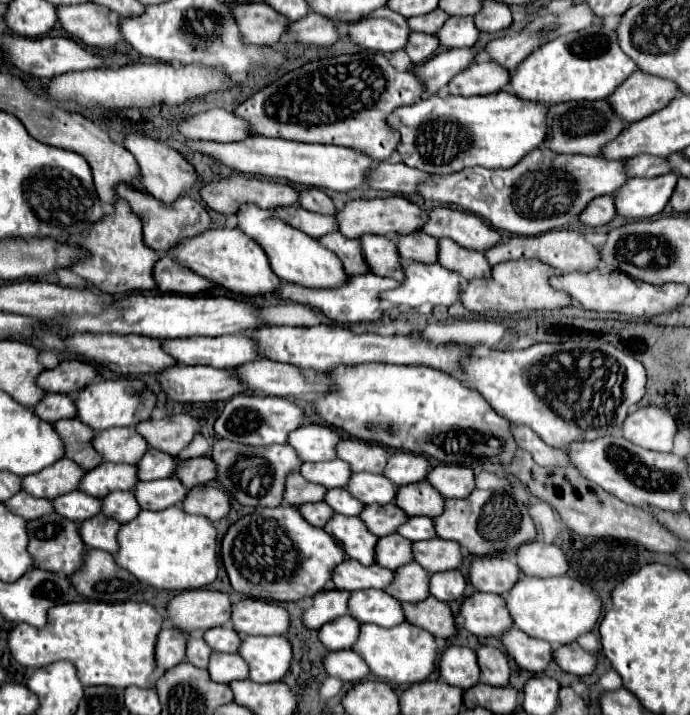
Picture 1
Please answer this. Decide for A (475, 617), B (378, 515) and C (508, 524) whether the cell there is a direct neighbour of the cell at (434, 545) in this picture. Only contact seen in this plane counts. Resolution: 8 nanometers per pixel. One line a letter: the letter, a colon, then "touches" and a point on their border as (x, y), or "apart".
A: apart
B: apart
C: touches (451, 540)

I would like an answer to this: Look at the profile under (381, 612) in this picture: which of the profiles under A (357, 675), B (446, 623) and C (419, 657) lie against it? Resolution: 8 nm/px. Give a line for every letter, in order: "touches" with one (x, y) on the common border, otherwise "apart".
A: apart
B: touches (402, 611)
C: touches (382, 626)

